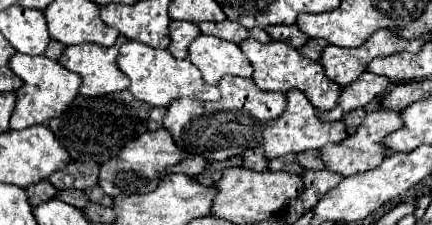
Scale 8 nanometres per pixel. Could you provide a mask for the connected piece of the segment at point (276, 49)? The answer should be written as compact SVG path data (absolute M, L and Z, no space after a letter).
M253 39L241 41L239 43L241 51L245 53L245 57L251 61L253 65L253 83L263 89L263 91L289 91L289 89L299 89L307 95L307 99L315 105L315 109L319 111L329 111L337 105L339 99L339 85L329 81L323 75L323 67L317 61L311 61L303 55L299 55L299 51L295 47L291 47L289 43L281 43L281 41L271 41L271 43L259 43Z

